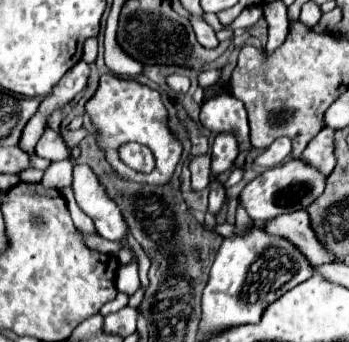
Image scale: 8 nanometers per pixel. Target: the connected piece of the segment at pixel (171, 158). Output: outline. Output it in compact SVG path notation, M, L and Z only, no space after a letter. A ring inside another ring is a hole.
M102 75L96 93L92 95L92 99L88 99L84 109L86 109L86 115L90 115L92 125L96 129L96 145L106 155L106 161L112 165L112 169L124 181L136 181L136 183L144 183L144 185L148 183L148 185L158 185L158 187L170 183L174 169L182 157L182 143L168 125L168 111L162 105L158 91L154 91L148 85L138 83L134 79ZM128 141L142 143L154 153L156 165L158 165L156 173L154 171L148 175L138 173L120 161L120 157L116 155L116 147L120 147L120 143L128 143ZM154 175L158 175L158 177L154 177Z

